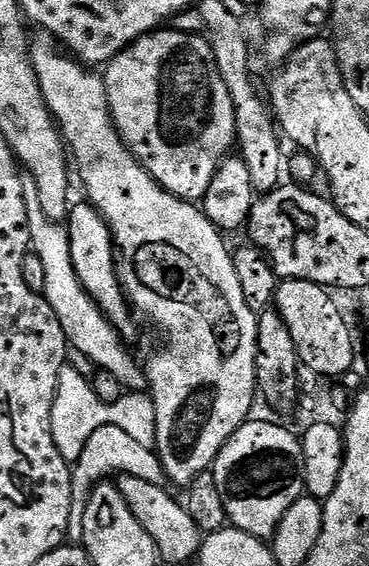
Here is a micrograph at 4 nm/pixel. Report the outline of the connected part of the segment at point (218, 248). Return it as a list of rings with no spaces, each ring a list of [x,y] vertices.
[[[41,31],[36,34],[29,42],[29,58],[33,64],[33,70],[39,83],[39,91],[49,108],[49,114],[53,120],[75,162],[75,173],[81,176],[81,181],[85,184],[85,193],[88,204],[100,213],[106,223],[109,224],[109,231],[113,234],[113,244],[115,246],[115,257],[119,262],[119,280],[121,288],[132,308],[138,314],[142,313],[155,328],[161,329],[165,336],[165,349],[157,349],[149,357],[149,365],[144,366],[145,374],[149,376],[148,394],[155,403],[155,423],[157,424],[157,443],[155,452],[157,458],[161,460],[161,465],[165,468],[165,476],[170,482],[181,487],[187,487],[191,482],[206,472],[212,466],[213,461],[219,455],[219,451],[229,440],[231,435],[240,425],[244,425],[250,420],[253,409],[253,396],[258,396],[257,372],[255,371],[255,359],[257,358],[257,318],[251,307],[247,307],[247,299],[243,299],[243,287],[239,287],[239,275],[235,275],[235,263],[231,249],[225,246],[226,238],[220,229],[216,229],[209,220],[206,219],[204,212],[194,202],[179,199],[173,193],[169,193],[160,185],[153,176],[141,166],[140,161],[133,156],[133,152],[125,146],[124,139],[119,135],[116,125],[113,123],[113,112],[109,110],[109,96],[105,86],[104,76],[100,72],[94,71],[90,66],[80,62],[76,57],[59,48],[56,37]]]

